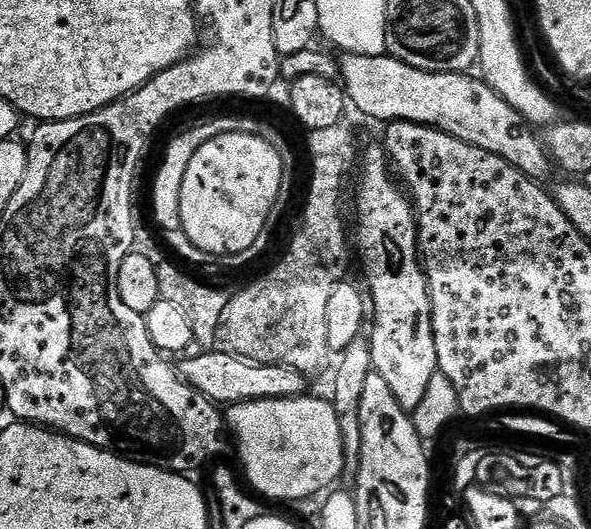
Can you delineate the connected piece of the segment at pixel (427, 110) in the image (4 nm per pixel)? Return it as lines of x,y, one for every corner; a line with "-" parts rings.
342,54
339,59
340,82
343,84
344,92
348,102
353,103
365,115
380,121
392,121
402,119
412,123
421,123
425,127
433,127
436,131
447,133
467,145
475,145
495,157
503,157
511,166
519,168
529,179
545,181
551,168
551,156
546,144
536,135
538,132
529,124
521,114
495,89
491,89
484,78
476,77
469,73
458,73
455,71
424,71
415,69
403,61
399,61
394,55
350,55

